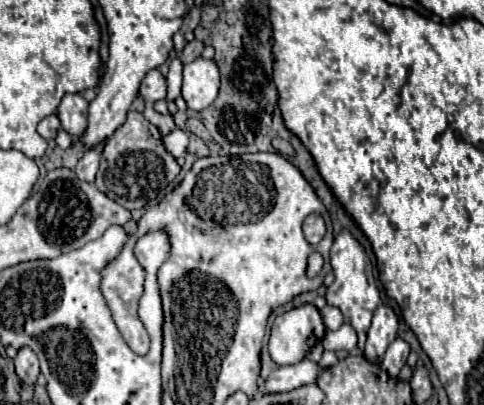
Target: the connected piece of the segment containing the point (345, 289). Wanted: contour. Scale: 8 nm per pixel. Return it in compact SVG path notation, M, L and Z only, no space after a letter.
M342 231L332 249L330 249L330 263L332 263L332 269L334 269L334 283L328 287L328 293L326 293L326 301L328 305L334 305L338 307L342 313L344 313L344 321L350 323L358 335L358 347L364 349L364 343L366 343L366 331L370 327L370 321L372 321L372 315L374 311L380 307L380 293L378 293L378 287L376 287L376 279L372 275L372 263L370 259L366 257L364 253L364 247L348 233L348 231Z

